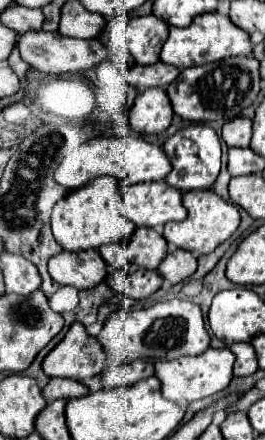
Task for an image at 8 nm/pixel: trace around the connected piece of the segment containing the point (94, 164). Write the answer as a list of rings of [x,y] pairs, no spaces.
[[[97,137],[85,141],[81,147],[77,147],[77,151],[69,153],[57,167],[55,179],[67,191],[75,191],[101,175],[111,175],[119,181],[121,187],[127,187],[145,181],[161,181],[169,171],[171,161],[157,145],[151,145],[139,137]]]

